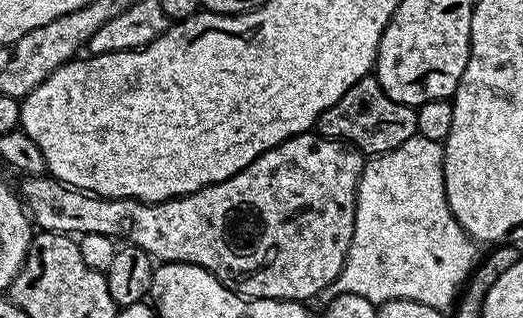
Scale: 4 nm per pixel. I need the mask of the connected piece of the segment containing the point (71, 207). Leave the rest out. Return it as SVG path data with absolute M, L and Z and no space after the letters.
M316 132L295 134L260 154L234 176L193 194L165 202L139 202L137 198L102 198L51 176L25 177L18 193L28 217L49 234L101 234L142 248L157 263L185 262L206 268L226 289L249 300L299 302L315 299L339 276L354 236L356 189L365 155L334 138Z

